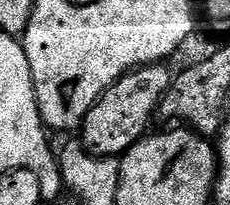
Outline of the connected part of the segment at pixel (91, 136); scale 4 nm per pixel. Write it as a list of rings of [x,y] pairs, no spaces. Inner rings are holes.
[[[152,64],[141,66],[131,71],[130,74],[123,75],[116,80],[101,97],[93,104],[93,108],[83,117],[81,127],[81,141],[87,150],[98,156],[122,156],[127,153],[130,146],[136,146],[139,139],[148,133],[151,118],[156,117],[159,109],[159,101],[165,96],[165,92],[171,87],[173,81],[172,71],[166,70],[166,65]]]

